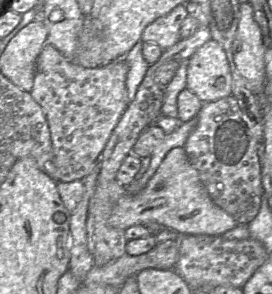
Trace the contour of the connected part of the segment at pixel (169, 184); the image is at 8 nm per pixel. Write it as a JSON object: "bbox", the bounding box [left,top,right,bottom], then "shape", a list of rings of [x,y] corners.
{"bbox":[109,147,238,236],"shape":[[[184,147],[172,148],[147,185],[136,194],[125,194],[116,203],[109,218],[112,227],[126,230],[134,225],[158,223],[180,235],[222,236],[238,223],[214,203]]]}

